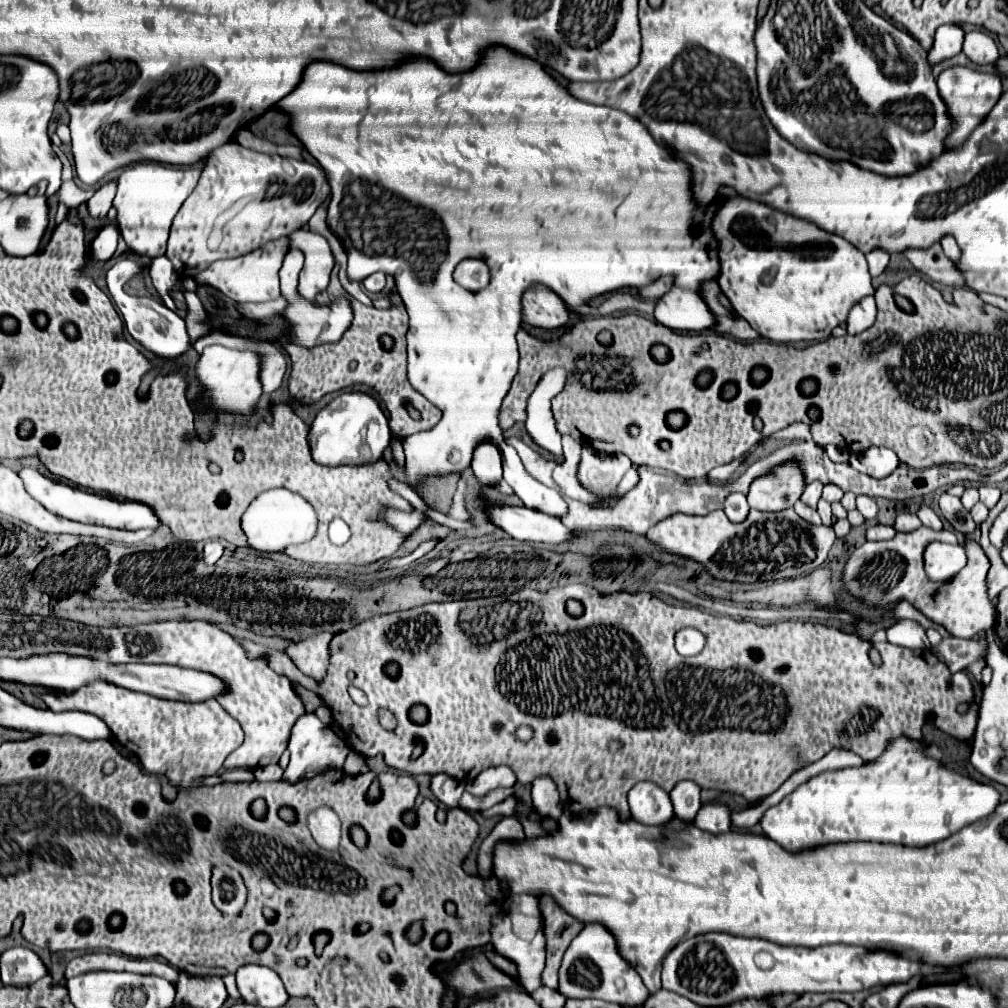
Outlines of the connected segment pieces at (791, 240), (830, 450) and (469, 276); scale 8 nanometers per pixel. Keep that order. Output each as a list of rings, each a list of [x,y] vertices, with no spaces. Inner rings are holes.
[[[734,197],[720,207],[712,229],[720,241],[720,289],[736,315],[744,317],[764,339],[774,343],[824,341],[834,327],[846,323],[848,311],[862,297],[874,295],[864,253],[810,221]]]
[[[827,445],[824,450],[831,461],[835,463],[846,463],[850,459],[850,453],[848,451],[842,451],[842,448],[835,445]]]
[[[466,259],[456,267],[454,279],[468,291],[480,291],[488,285],[488,267],[484,261]]]

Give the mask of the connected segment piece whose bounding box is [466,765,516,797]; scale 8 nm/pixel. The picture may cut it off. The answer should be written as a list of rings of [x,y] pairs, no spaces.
[[[490,767],[482,771],[472,783],[466,785],[466,791],[472,793],[474,797],[484,797],[492,789],[502,789],[502,787],[512,787],[516,783],[516,775],[512,773],[510,767]]]

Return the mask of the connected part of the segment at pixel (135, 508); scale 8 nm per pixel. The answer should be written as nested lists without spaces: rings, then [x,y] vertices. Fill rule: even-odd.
[[[22,469],[20,471],[20,479],[24,481],[26,491],[40,501],[50,513],[56,513],[60,517],[78,521],[78,523],[94,523],[94,525],[104,525],[104,527],[114,527],[114,529],[128,529],[128,531],[138,531],[138,529],[156,529],[160,525],[160,521],[156,519],[154,511],[148,505],[142,503],[122,503],[118,499],[108,499],[104,495],[98,493],[88,493],[82,489],[76,489],[68,483],[62,481],[52,481],[48,477],[44,477],[38,469]]]

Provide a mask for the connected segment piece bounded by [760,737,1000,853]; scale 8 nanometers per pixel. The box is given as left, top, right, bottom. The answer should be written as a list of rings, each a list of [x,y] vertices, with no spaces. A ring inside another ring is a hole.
[[[906,737],[894,739],[888,749],[872,763],[860,767],[848,767],[838,771],[826,771],[812,777],[808,783],[800,785],[794,793],[782,799],[776,807],[768,809],[760,819],[766,835],[782,845],[790,853],[802,853],[830,843],[848,841],[872,841],[872,843],[900,843],[910,847],[934,845],[962,827],[980,821],[1000,805],[1000,793],[992,785],[978,783],[956,771],[942,767],[936,759],[924,755],[922,741],[910,741]]]

